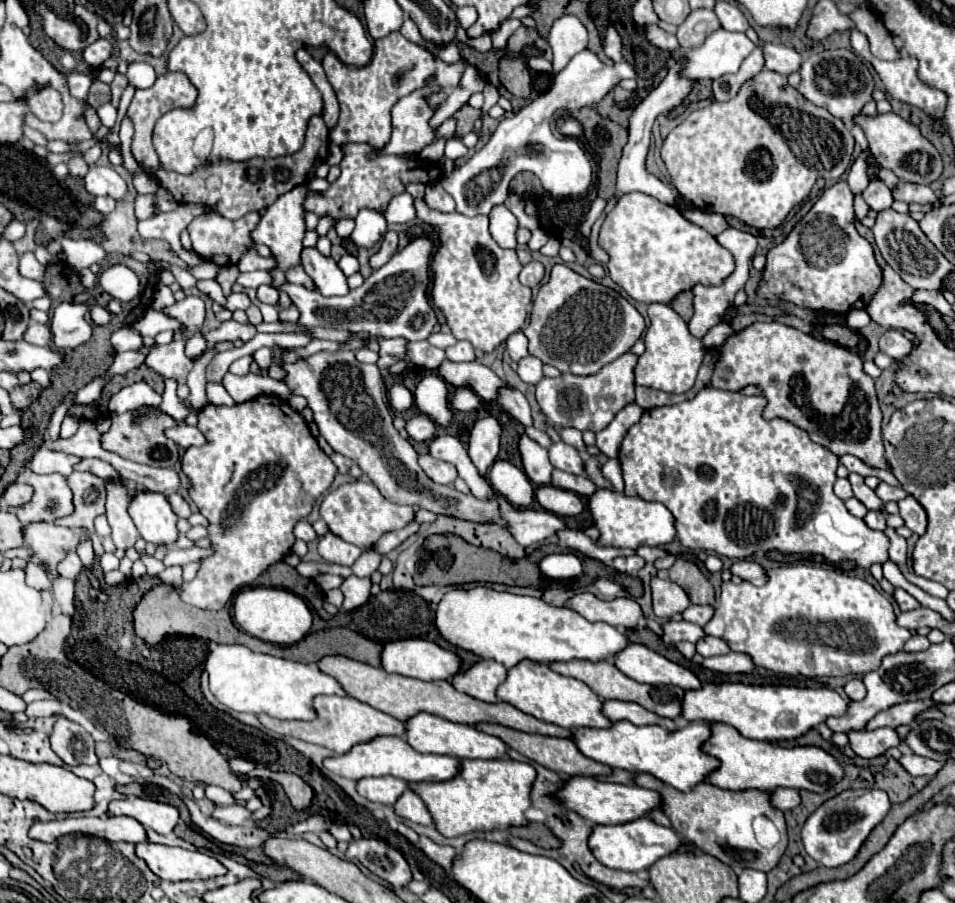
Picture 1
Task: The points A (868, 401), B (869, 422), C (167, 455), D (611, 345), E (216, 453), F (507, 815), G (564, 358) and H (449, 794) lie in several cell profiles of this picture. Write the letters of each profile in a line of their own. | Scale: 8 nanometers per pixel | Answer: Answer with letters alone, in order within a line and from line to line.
A B
C
D G
E
F H

